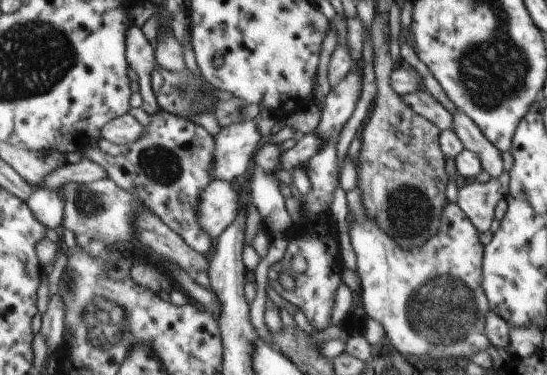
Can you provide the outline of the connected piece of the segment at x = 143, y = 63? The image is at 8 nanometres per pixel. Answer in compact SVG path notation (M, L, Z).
M132 27L127 32L126 58L130 64L130 68L135 70L141 97L143 97L143 110L148 115L153 115L161 109L156 102L151 87L151 72L157 62L154 58L153 46L147 41L143 35L141 28Z

